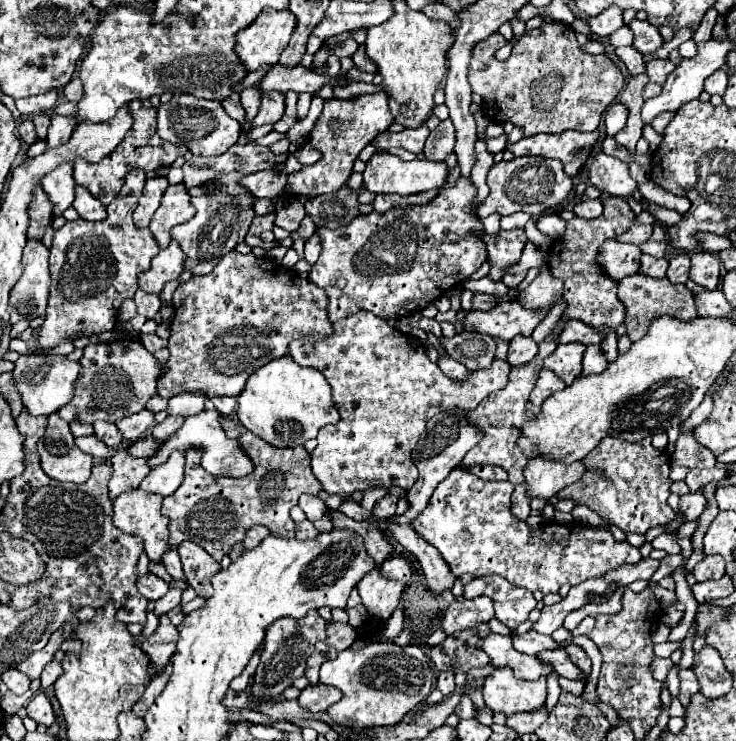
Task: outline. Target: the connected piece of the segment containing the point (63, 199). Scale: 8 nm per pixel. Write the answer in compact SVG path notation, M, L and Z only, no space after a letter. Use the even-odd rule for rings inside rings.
M64 163L52 173L48 173L42 179L42 189L46 191L48 199L54 205L54 215L62 217L62 213L72 205L74 201L74 189L76 181L72 177L72 163Z

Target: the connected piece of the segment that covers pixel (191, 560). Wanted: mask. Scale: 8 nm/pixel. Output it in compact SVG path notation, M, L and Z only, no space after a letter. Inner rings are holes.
M184 541L178 547L178 553L188 585L192 585L200 597L210 597L210 593L214 593L212 577L220 571L220 563L192 541Z

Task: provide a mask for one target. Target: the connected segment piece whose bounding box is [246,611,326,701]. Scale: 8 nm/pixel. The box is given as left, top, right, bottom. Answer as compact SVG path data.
M310 611L310 613L306 613L306 617L300 617L300 619L282 617L282 619L274 621L266 629L262 653L260 649L256 651L257 654L260 654L260 665L246 689L248 695L256 701L280 699L284 689L288 689L294 683L294 679L304 675L306 657L310 657L310 653L314 651L314 645L324 639L326 639L326 621L318 615L318 611Z

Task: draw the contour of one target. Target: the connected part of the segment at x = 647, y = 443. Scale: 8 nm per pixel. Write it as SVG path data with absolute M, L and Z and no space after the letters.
M606 437L584 457L584 465L586 471L582 479L562 489L558 493L560 499L574 499L580 505L588 505L626 533L646 533L650 527L676 519L672 507L666 503L672 485L668 477L670 457L652 447L652 437L636 443Z

